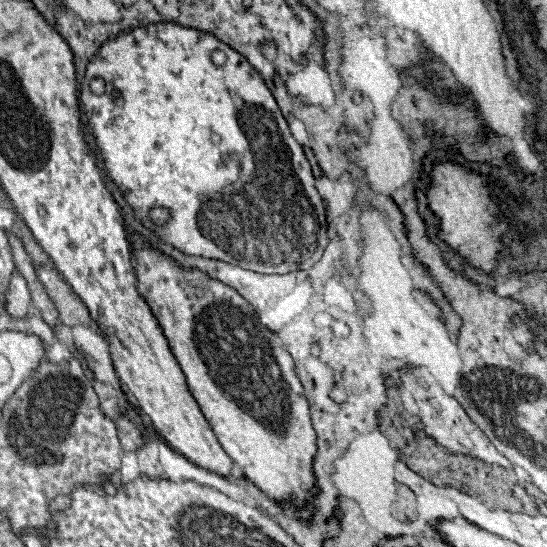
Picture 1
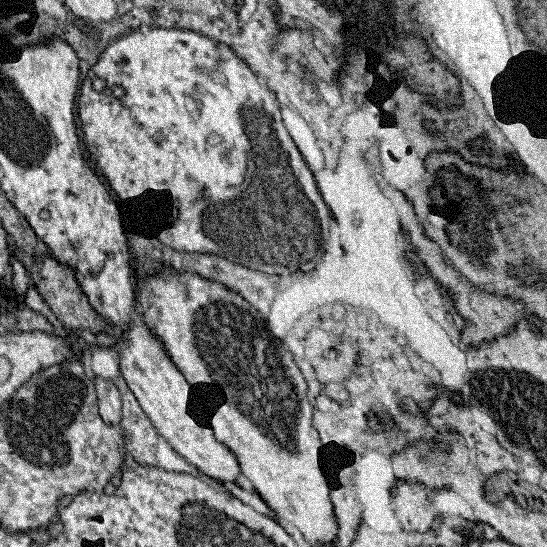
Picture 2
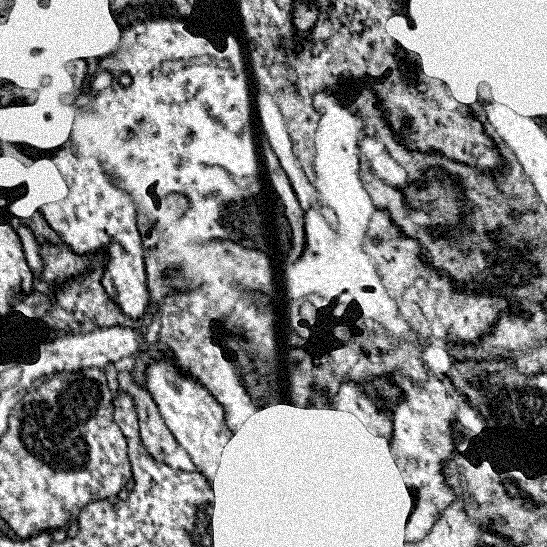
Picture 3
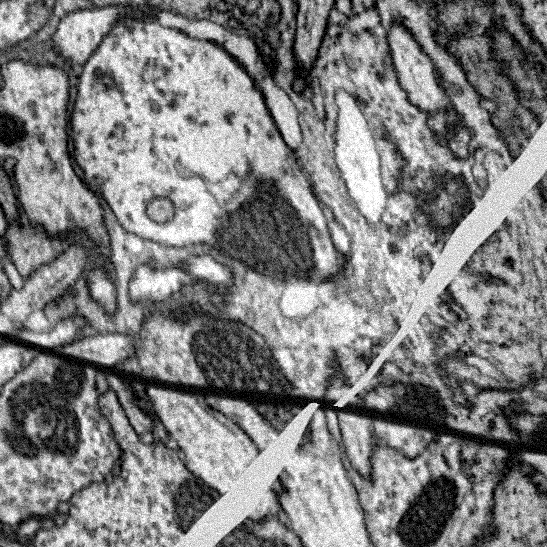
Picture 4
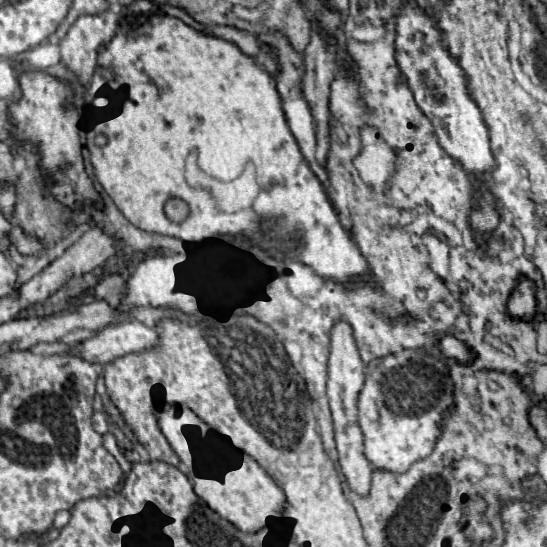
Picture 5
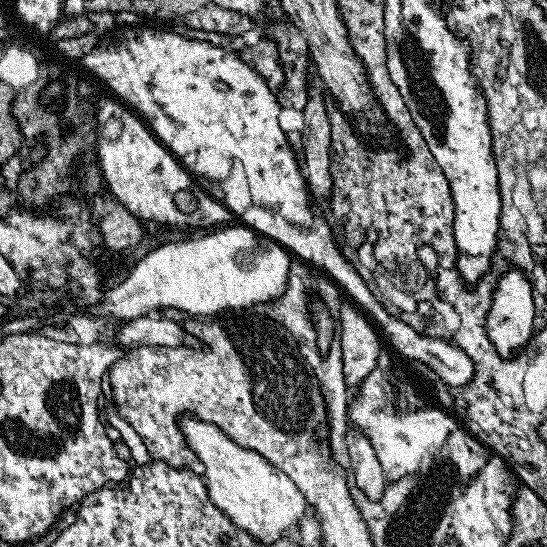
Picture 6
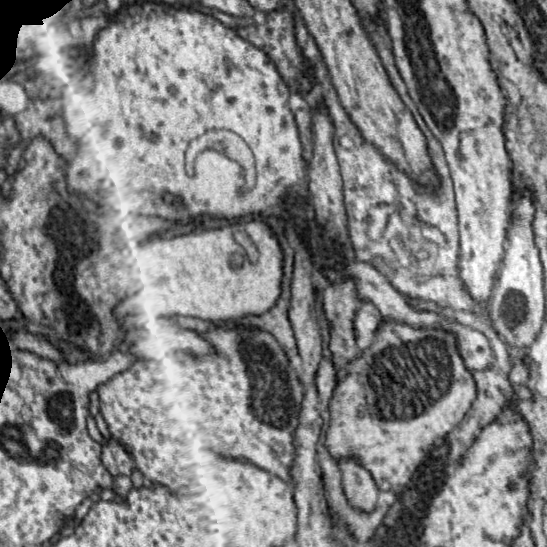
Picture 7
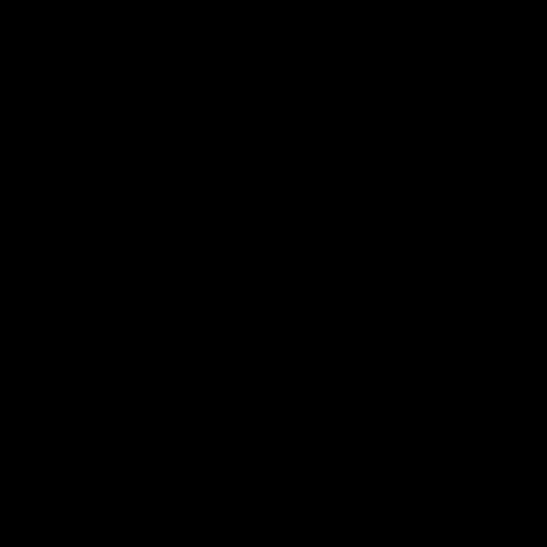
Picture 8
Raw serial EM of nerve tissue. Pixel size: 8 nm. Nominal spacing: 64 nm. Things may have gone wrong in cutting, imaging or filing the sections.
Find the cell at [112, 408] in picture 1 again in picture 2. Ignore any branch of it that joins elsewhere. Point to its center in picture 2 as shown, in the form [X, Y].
[109, 395]

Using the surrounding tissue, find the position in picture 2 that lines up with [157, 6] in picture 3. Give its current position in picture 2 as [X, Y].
[148, 15]

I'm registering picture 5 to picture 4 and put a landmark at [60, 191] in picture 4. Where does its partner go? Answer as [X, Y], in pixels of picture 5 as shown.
[72, 191]

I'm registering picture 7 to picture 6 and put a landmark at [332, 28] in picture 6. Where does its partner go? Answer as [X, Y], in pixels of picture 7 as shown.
[336, 14]

